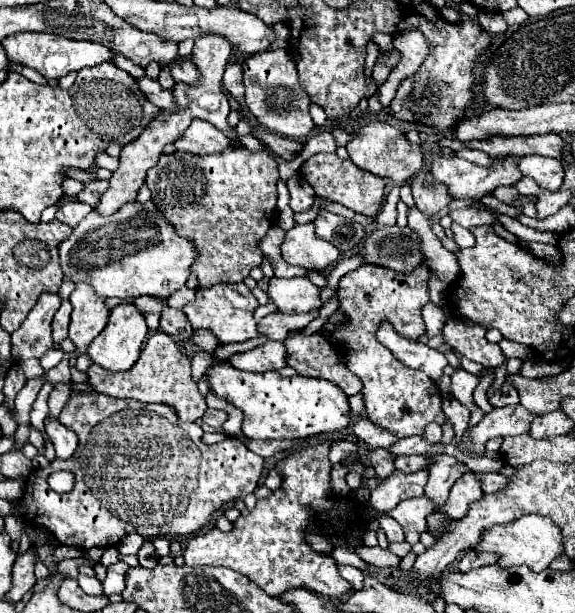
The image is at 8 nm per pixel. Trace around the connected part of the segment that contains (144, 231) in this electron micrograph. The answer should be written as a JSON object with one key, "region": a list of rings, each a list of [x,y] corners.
{"region":[[[128,202],[118,212],[102,218],[90,212],[72,236],[59,246],[59,257],[64,276],[72,282],[90,284],[100,296],[138,298],[164,296],[182,288],[190,276],[190,266],[196,260],[192,240],[176,234],[176,228],[162,218],[154,202]]]}

